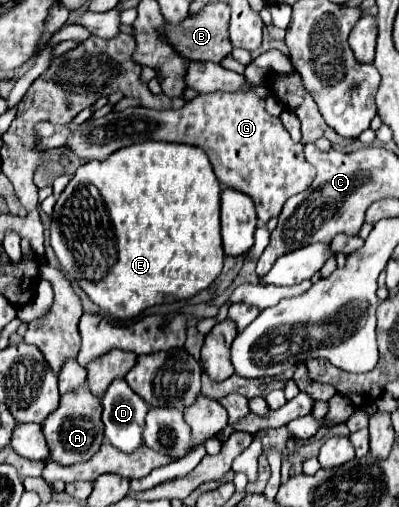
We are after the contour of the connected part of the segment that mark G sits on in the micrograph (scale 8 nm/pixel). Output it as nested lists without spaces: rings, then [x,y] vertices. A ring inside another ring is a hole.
[[[215,91],[215,93],[207,93],[207,95],[197,95],[195,99],[189,99],[181,109],[157,111],[157,109],[147,109],[147,107],[129,107],[121,113],[109,113],[101,119],[93,119],[93,121],[79,125],[67,139],[67,145],[69,145],[71,153],[89,161],[89,159],[109,157],[109,153],[113,153],[115,149],[121,149],[121,147],[127,147],[133,143],[141,143],[141,141],[149,141],[149,139],[187,143],[187,145],[201,147],[207,153],[219,183],[223,187],[231,187],[231,189],[239,189],[239,191],[247,193],[255,201],[257,217],[263,223],[267,223],[273,217],[279,217],[285,201],[289,197],[301,193],[303,189],[307,189],[315,177],[315,167],[303,157],[303,145],[295,143],[291,139],[291,135],[283,127],[281,119],[273,117],[265,111],[265,101],[261,97],[253,97],[251,93],[241,93],[241,91],[239,93]]]

